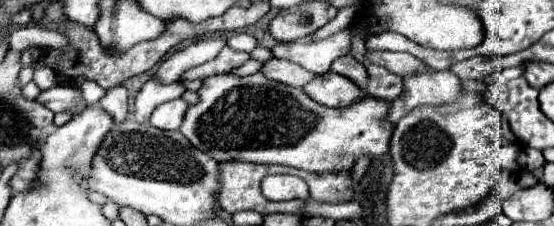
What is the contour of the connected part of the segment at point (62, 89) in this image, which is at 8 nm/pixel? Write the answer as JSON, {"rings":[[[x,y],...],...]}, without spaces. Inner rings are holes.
{"rings":[[[57,85],[57,87],[51,87],[47,91],[41,91],[35,101],[49,107],[53,113],[65,111],[69,107],[77,107],[77,109],[85,107],[85,101],[83,101],[79,89],[65,87],[65,85]]]}

